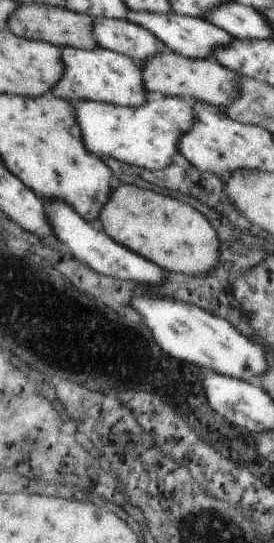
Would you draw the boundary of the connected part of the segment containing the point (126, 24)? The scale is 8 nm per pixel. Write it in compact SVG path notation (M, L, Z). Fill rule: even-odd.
M100 17L95 19L95 37L100 47L119 52L132 57L137 63L144 64L151 56L160 54L165 48L161 41L152 31L142 25L129 20Z

